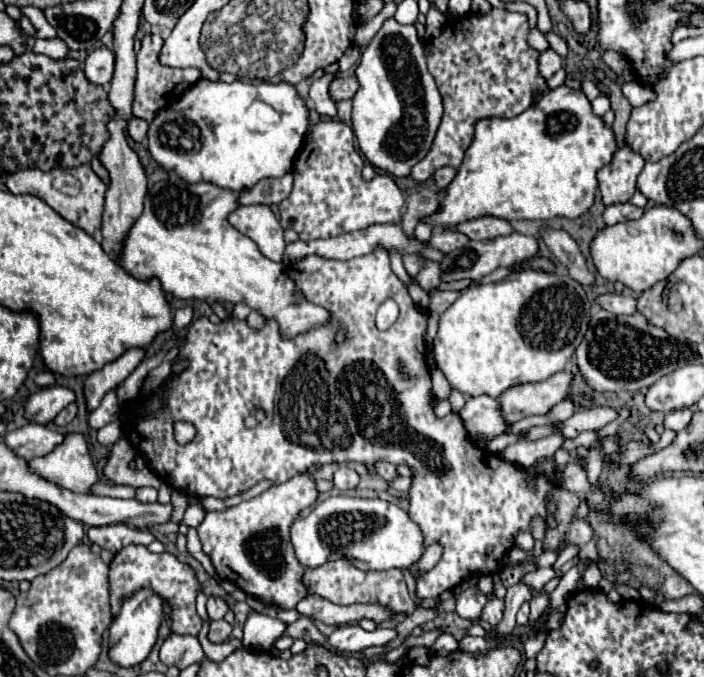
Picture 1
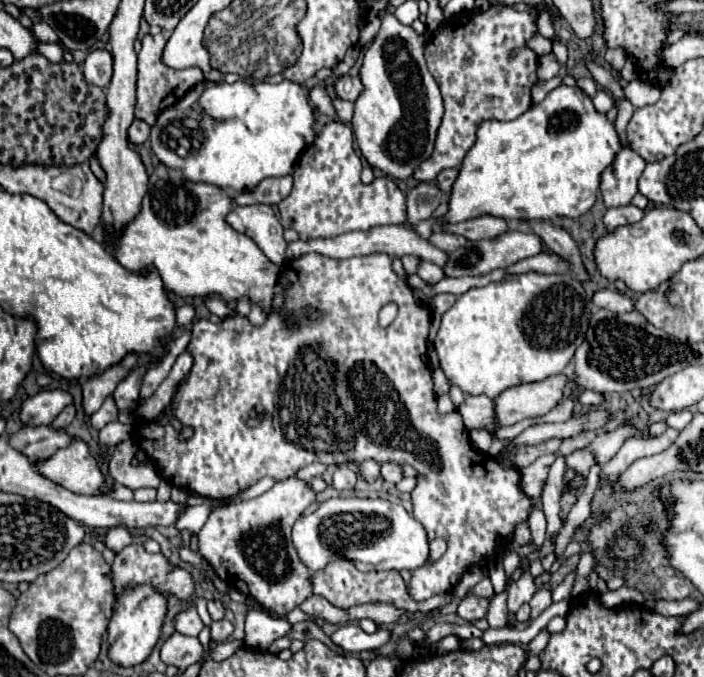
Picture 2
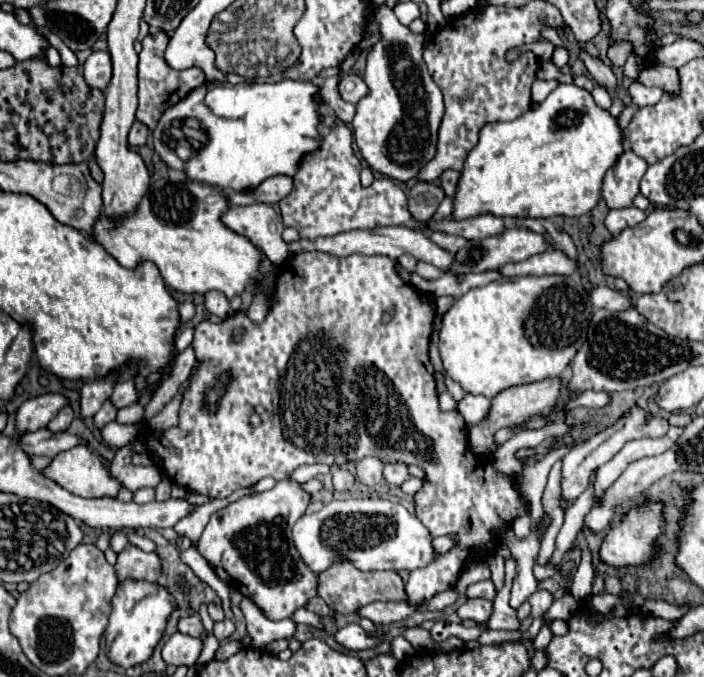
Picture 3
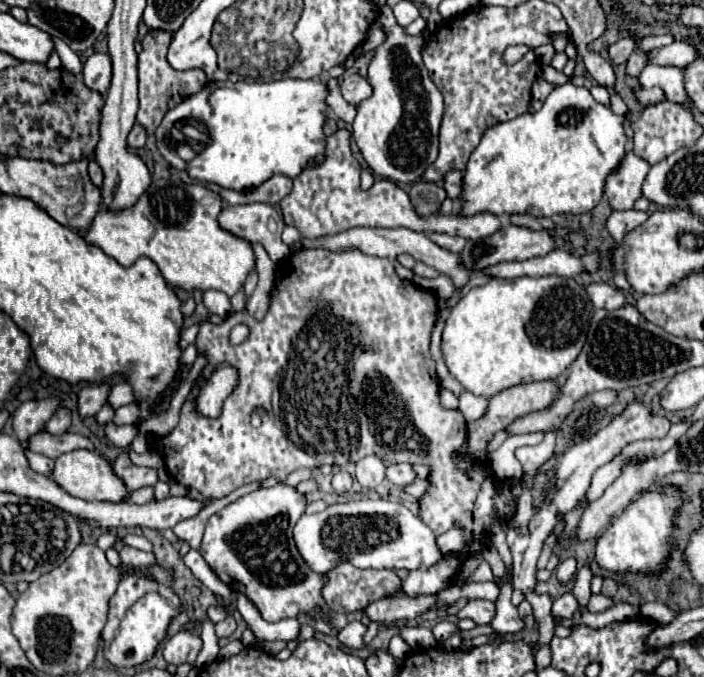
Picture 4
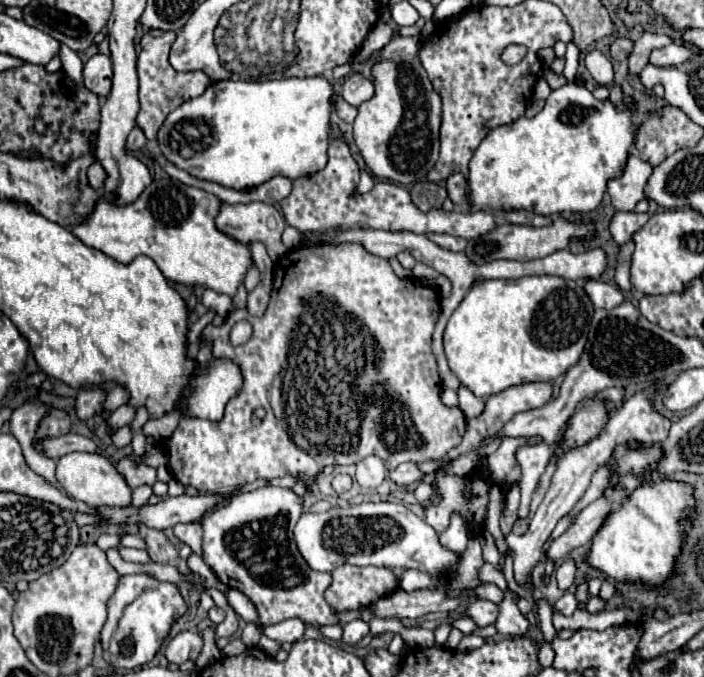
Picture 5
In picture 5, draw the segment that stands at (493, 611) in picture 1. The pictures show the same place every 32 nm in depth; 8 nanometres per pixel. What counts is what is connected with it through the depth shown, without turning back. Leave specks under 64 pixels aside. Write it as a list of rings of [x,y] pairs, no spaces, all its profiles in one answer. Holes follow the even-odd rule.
[[[504,592],[504,602],[500,604],[500,616],[496,620],[496,628],[502,636],[524,636],[530,630],[530,622],[524,614],[520,614],[514,596]]]

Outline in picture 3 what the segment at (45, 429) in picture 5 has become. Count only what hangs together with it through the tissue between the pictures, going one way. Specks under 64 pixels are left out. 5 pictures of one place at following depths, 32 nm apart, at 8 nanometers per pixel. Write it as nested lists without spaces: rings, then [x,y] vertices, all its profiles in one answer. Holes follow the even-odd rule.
[[[64,406],[64,408],[50,420],[50,424],[48,424],[46,428],[48,428],[50,432],[64,432],[64,430],[70,426],[72,418],[74,418],[72,408],[70,408],[70,406]]]

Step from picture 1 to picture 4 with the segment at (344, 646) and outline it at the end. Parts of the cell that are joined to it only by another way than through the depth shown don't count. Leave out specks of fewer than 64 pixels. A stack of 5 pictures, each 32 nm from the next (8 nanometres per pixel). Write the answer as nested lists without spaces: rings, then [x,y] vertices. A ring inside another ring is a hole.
[[[354,620],[354,622],[350,622],[348,626],[342,628],[342,632],[338,634],[338,640],[340,640],[342,644],[346,644],[348,648],[362,648],[362,640],[364,640],[366,630],[368,630],[368,628],[366,628],[362,622]]]

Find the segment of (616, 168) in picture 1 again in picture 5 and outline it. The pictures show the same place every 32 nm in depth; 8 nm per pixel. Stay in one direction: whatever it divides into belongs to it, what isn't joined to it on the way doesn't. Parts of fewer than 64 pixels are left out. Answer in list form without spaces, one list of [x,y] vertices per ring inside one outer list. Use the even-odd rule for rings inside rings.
[[[630,154],[622,176],[608,182],[608,194],[612,198],[612,206],[620,212],[634,210],[634,206],[640,200],[646,200],[648,176],[652,176],[652,166],[640,160],[638,156]]]

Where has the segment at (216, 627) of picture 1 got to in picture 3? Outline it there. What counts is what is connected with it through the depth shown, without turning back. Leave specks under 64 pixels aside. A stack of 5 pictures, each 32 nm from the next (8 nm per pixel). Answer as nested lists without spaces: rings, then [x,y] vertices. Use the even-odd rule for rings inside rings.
[[[222,620],[222,622],[216,622],[214,624],[214,636],[218,638],[218,640],[224,640],[224,638],[230,638],[232,636],[232,632],[234,632],[234,622],[232,620]]]

